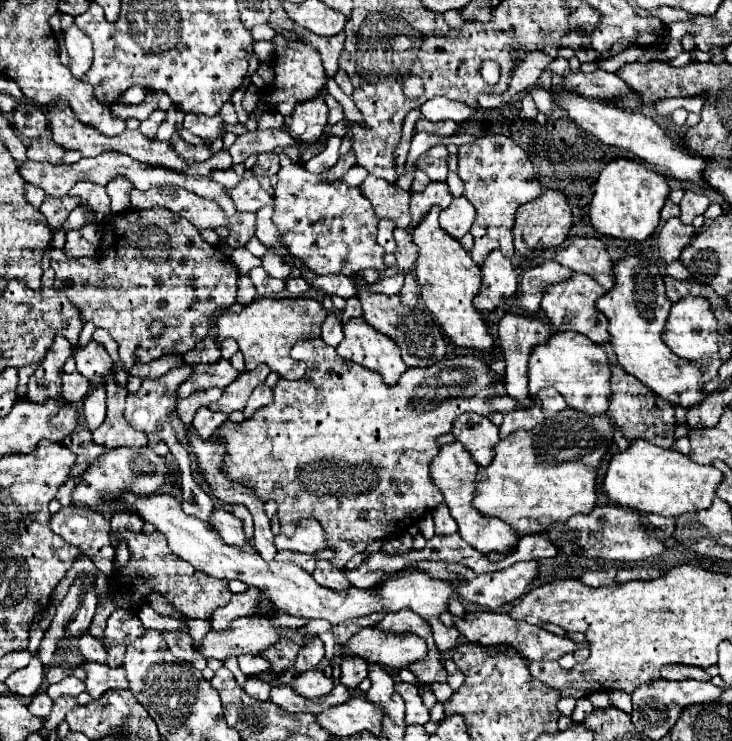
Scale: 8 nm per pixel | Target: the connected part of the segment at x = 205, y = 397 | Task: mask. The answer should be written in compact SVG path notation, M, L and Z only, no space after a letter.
M212 389L212 391L200 391L200 393L190 395L188 399L178 401L178 415L180 415L182 423L184 423L184 425L188 425L188 423L192 421L192 417L194 417L196 409L198 409L198 407L202 407L202 405L212 403L212 401L214 401L214 397L216 397L216 389Z

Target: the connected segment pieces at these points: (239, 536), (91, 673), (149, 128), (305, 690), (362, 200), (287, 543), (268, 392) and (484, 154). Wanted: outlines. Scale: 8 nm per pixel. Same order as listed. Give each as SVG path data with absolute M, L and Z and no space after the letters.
M214 511L208 523L220 533L220 537L222 537L228 545L236 545L236 547L254 545L248 537L244 537L244 529L242 529L242 525L240 525L240 519L234 517L234 515L228 513L228 511Z
M84 663L82 665L86 671L86 693L96 699L100 697L104 691L108 689L128 689L128 681L126 681L126 673L122 667L108 667L108 665L100 665L100 663Z
M156 109L148 119L144 119L144 121L140 123L142 135L146 135L148 139L154 139L154 135L156 135L156 131L158 131L158 127L160 127L160 123L162 123L164 119L166 119L166 111Z
M310 669L310 671L304 671L300 673L298 677L294 677L292 681L292 689L296 693L300 693L302 697L308 697L308 699L316 699L316 697L322 697L326 693L330 693L334 687L332 679L326 677L322 671L318 669Z
M282 157L282 169L278 171L278 185L274 189L274 213L272 221L278 227L282 245L290 255L298 257L308 269L318 275L344 273L354 275L360 269L386 269L384 249L376 245L378 219L370 201L360 193L358 187L348 187L344 181L322 181L318 175L310 175L304 165L292 163L288 157Z
M300 519L296 533L292 537L276 535L274 545L276 549L290 549L290 551L316 555L318 551L328 547L328 541L324 537L322 525L316 519Z
M260 385L260 387L254 389L254 393L250 395L248 405L246 405L246 409L244 409L244 417L246 417L246 419L252 417L260 407L268 405L270 401L272 401L272 389L268 389L266 385Z
M484 135L476 137L468 145L458 149L458 175L464 181L464 197L476 207L476 219L470 229L474 235L474 247L470 251L472 259L482 265L484 257L492 249L500 249L506 257L514 255L512 225L516 209L540 197L542 187L534 177L532 163L528 155L506 135Z

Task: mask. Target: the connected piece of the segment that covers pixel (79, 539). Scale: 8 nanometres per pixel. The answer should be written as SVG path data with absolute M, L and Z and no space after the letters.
M68 505L52 515L50 527L70 545L82 549L82 553L104 573L112 573L114 547L110 543L110 523L88 507Z

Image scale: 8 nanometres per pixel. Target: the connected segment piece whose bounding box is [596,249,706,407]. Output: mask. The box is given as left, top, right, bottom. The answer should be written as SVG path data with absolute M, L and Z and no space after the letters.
M634 249L634 253L624 253L622 259L616 259L612 269L614 287L596 301L596 307L610 321L610 345L618 357L620 367L672 405L692 407L702 403L706 393L700 383L700 365L680 359L660 339L672 303L666 297L666 285L658 267L644 253Z

